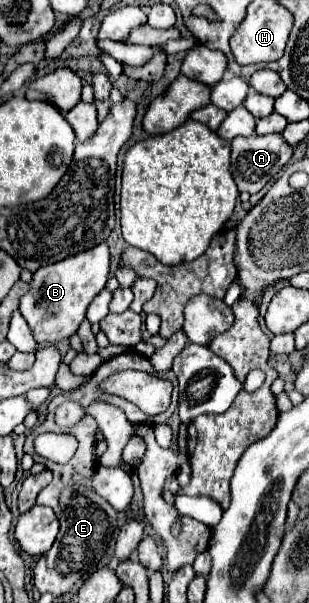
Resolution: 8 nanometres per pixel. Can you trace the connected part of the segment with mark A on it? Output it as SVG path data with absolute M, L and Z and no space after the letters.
M251 135L251 137L235 137L231 141L231 173L239 191L247 191L251 195L263 191L271 181L277 179L281 169L293 155L293 147L281 135Z

